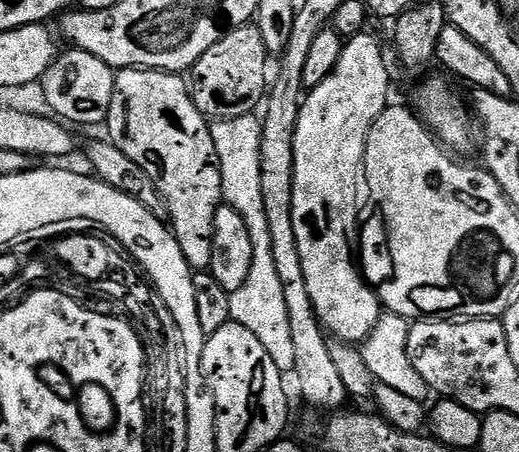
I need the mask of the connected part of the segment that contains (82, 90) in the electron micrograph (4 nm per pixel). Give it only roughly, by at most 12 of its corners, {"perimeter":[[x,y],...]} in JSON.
{"perimeter":[[67,48],[41,79],[56,119],[106,123],[116,71]]}

